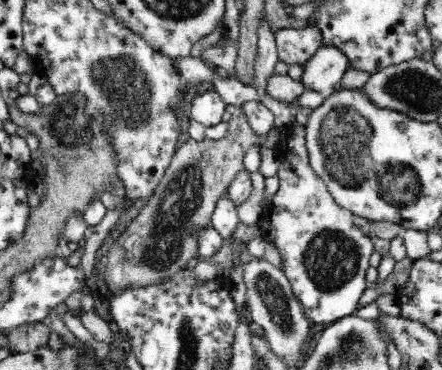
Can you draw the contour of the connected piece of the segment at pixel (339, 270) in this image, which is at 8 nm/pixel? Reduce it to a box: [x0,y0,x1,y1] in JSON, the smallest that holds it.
[259,124,374,324]

